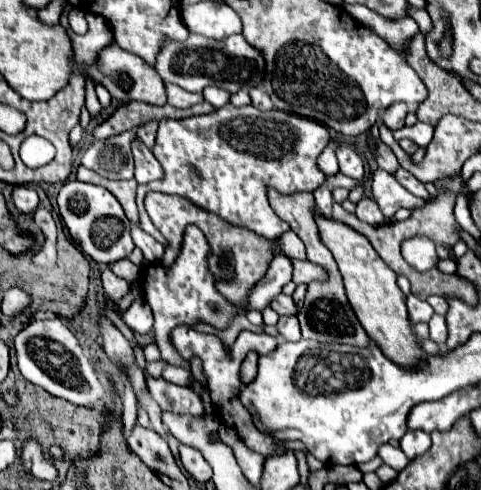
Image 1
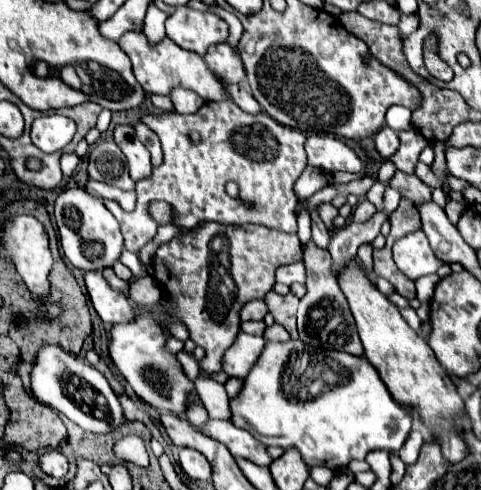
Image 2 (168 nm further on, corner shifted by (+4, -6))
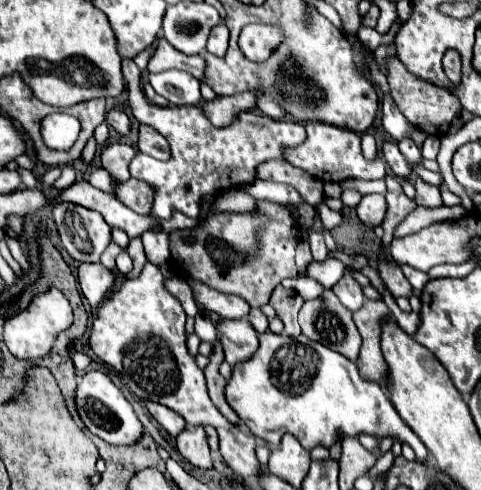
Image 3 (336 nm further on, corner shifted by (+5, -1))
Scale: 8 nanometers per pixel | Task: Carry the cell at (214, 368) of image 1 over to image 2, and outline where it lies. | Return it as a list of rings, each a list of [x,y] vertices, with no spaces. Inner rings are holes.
[[[241,332],[233,346],[223,354],[221,368],[227,376],[245,378],[253,364],[259,360],[261,352],[265,348],[265,340],[261,336],[251,336]]]

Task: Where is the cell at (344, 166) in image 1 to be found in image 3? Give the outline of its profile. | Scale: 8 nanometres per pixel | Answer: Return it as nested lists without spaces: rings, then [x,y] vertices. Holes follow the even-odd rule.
[[[308,121],[306,131],[308,131],[308,139],[302,145],[282,147],[282,157],[290,165],[314,175],[320,181],[340,183],[344,179],[352,179],[352,177],[358,177],[358,179],[384,179],[386,161],[384,161],[382,153],[378,151],[378,155],[372,161],[368,161],[362,155],[360,135],[356,131],[336,127],[336,125],[330,125],[330,123],[322,123],[322,121]]]

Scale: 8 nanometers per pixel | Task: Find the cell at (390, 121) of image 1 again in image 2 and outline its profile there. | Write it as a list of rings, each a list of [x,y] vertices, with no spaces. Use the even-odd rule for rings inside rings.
[[[387,124],[377,132],[375,136],[375,146],[377,146],[377,152],[383,156],[383,158],[389,158],[397,146],[399,146],[399,136],[395,130],[391,130]]]

